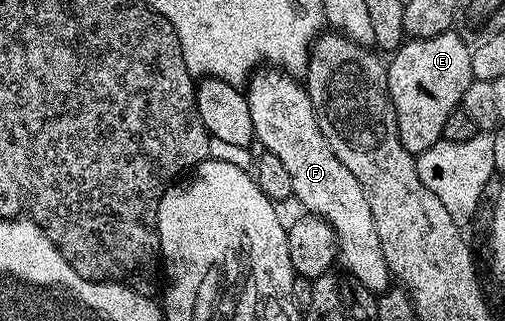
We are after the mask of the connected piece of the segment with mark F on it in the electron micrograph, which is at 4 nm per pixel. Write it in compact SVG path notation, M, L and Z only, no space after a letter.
M271 66L251 74L244 94L252 113L254 138L266 146L269 154L280 157L284 169L288 169L293 198L299 199L309 214L330 222L338 238L341 262L346 262L347 269L358 278L357 282L370 292L381 293L391 286L392 276L380 249L380 237L376 235L372 209L368 209L368 197L364 197L360 181L352 177L352 169L345 167L344 161L332 153L324 133L320 133L309 93L299 80L297 83L294 79L297 78L293 74Z

